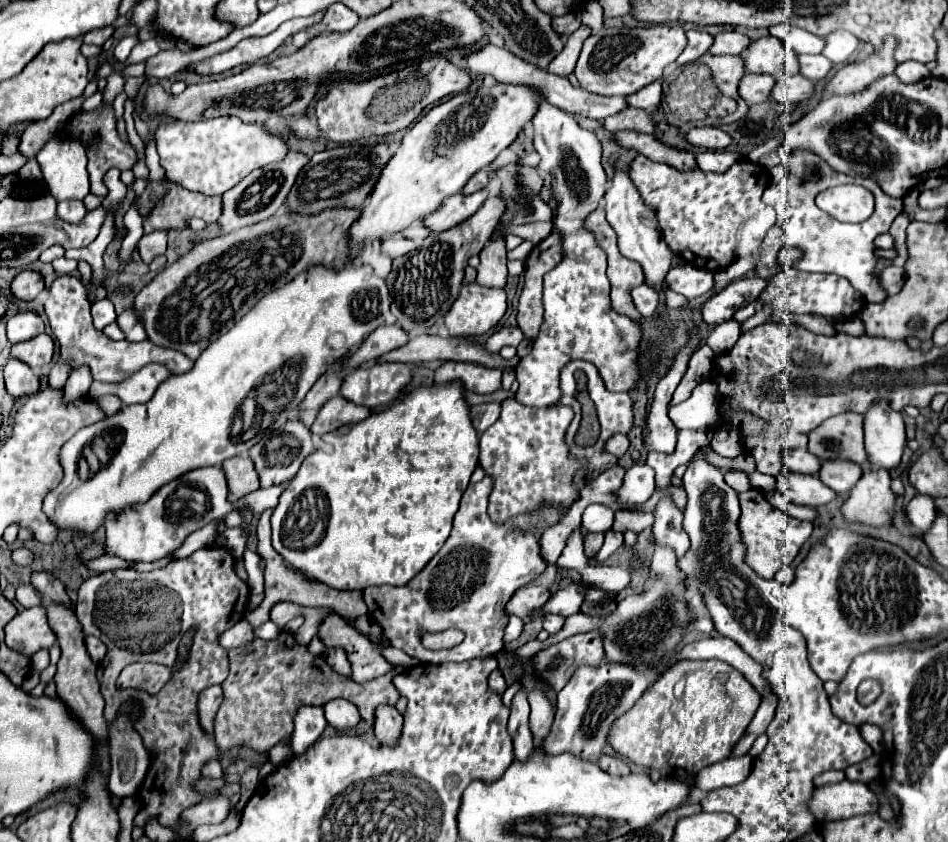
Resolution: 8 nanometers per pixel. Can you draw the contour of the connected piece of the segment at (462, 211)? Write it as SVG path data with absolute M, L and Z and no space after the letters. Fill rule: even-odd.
M477 191L473 195L461 195L461 193L449 195L441 203L441 207L435 213L423 217L421 223L429 231L435 231L435 233L445 231L445 229L449 229L449 227L465 221L467 217L471 217L483 205L485 197L487 197L487 191Z

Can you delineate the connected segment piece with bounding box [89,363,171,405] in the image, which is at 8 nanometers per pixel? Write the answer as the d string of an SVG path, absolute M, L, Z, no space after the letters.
M145 365L143 369L139 369L137 373L133 373L129 379L121 381L121 383L101 383L101 381L93 381L89 395L93 399L103 397L103 395L117 395L125 405L133 405L133 403L147 403L155 389L171 377L171 371L165 365Z

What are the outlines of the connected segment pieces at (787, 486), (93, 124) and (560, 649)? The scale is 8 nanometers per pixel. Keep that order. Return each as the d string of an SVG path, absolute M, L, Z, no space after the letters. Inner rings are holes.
M783 467L783 471L775 479L777 479L777 489L797 505L819 507L837 497L825 483L821 483L817 475L793 473Z
M105 101L97 109L93 109L93 111L85 111L85 109L75 111L65 121L65 125L59 129L57 137L59 139L75 139L75 141L81 141L85 145L87 159L89 159L87 171L89 171L89 181L91 181L91 193L99 195L99 197L107 197L107 193L109 193L107 187L105 187L105 183L103 183L103 177L105 177L105 173L111 167L117 167L119 171L125 171L125 169L133 169L133 165L137 163L137 151L135 151L135 147L129 141L123 141L119 137L113 105L105 103Z
M599 631L567 637L535 655L535 671L555 691L561 691L573 671L581 665L599 665L603 659L603 637Z

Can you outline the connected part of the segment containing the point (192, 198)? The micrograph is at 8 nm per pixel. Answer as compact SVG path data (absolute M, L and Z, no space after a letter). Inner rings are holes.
M179 185L167 187L163 201L155 205L151 215L143 221L145 233L163 229L187 229L189 217L199 217L205 223L215 223L221 215L221 197L209 197L203 193L185 191Z

